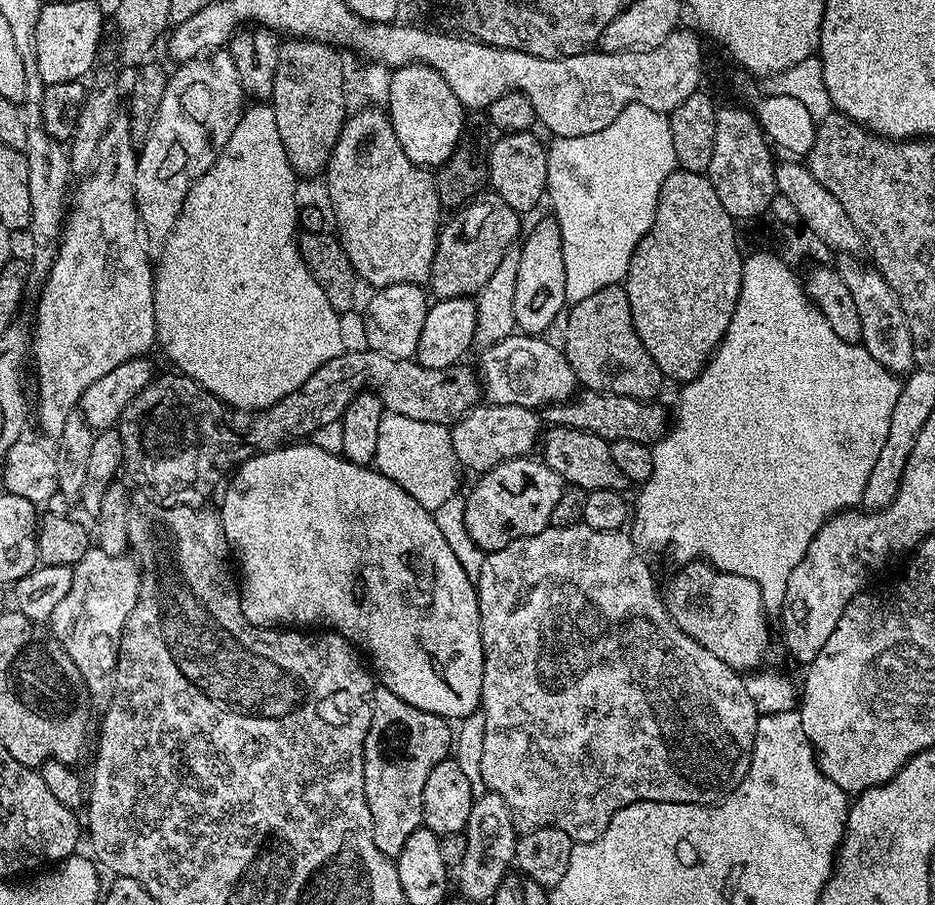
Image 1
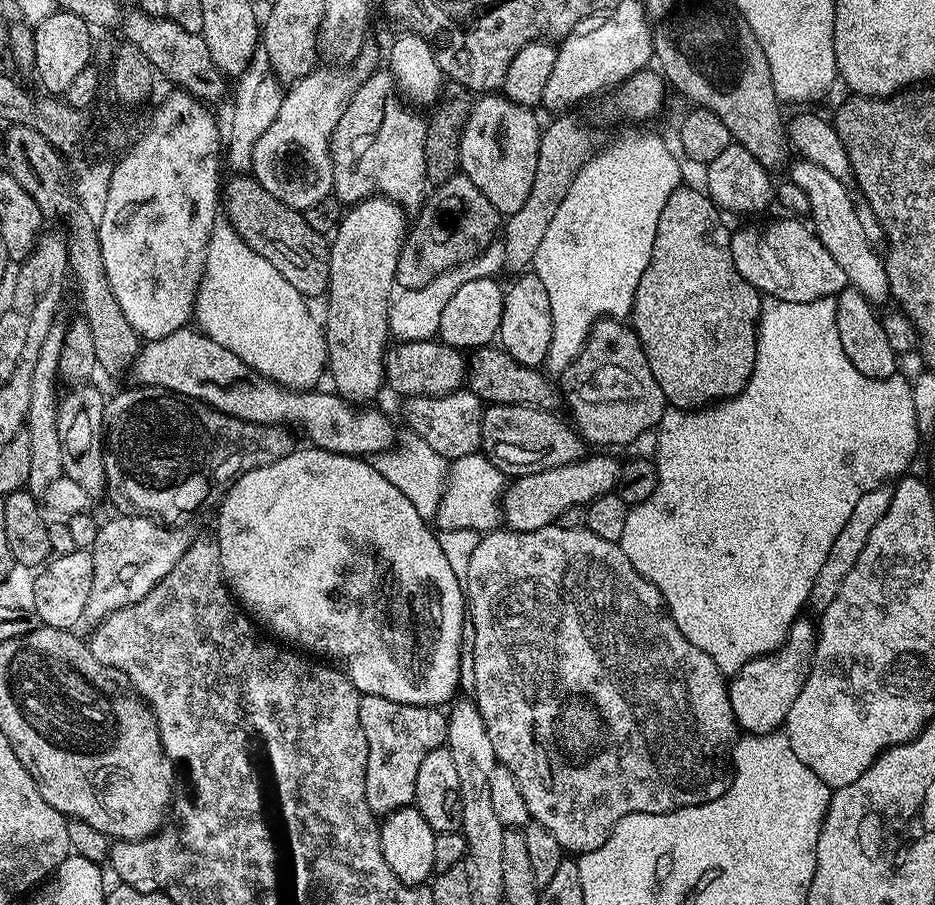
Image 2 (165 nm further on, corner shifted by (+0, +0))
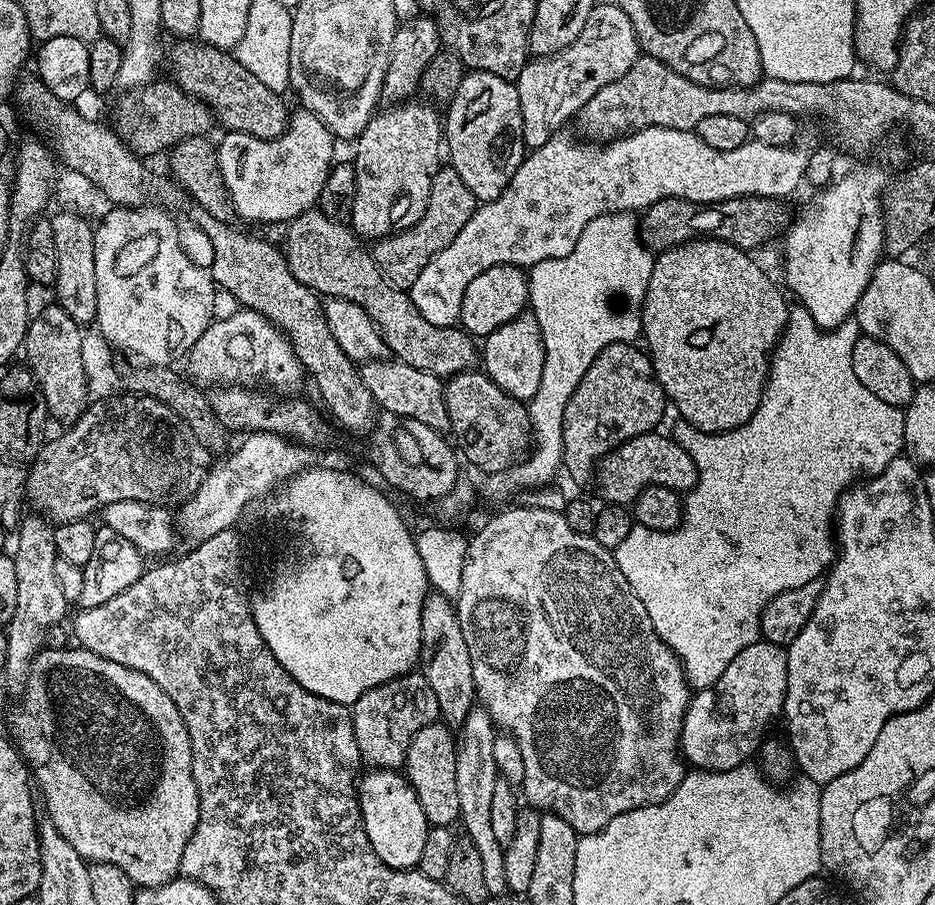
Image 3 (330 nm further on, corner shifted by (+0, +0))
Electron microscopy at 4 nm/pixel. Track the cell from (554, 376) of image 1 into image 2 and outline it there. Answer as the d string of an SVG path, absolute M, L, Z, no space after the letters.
M439 339L423 340L422 342L410 342L402 340L393 343L384 354L384 379L387 387L401 392L401 397L409 396L445 396L448 392L455 392L466 380L466 356L463 351L452 348Z

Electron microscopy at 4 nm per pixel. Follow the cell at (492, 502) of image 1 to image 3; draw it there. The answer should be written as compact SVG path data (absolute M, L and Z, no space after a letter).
M653 430L646 434L638 434L626 442L622 442L612 452L607 452L594 469L594 485L600 496L608 504L631 505L633 500L646 486L666 486L681 494L691 493L699 478L698 470L682 450L682 446L671 435Z

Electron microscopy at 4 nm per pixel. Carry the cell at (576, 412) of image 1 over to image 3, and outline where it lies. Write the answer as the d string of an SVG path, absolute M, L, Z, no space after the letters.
M309 210L287 221L287 228L282 251L294 278L321 297L337 296L362 306L395 359L406 366L414 366L414 370L426 370L426 374L441 378L477 367L477 341L459 327L443 328L426 322L426 318L418 314L418 306L414 306L411 295L403 288L395 288L380 273L371 251L363 248L365 245L347 223L322 211Z

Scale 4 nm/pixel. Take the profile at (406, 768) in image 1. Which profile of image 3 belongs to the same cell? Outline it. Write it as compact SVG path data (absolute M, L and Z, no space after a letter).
M416 670L405 671L390 682L374 686L350 706L354 738L358 742L361 761L372 770L396 770L408 753L410 742L422 726L437 723L440 716L438 698L430 690L430 682Z

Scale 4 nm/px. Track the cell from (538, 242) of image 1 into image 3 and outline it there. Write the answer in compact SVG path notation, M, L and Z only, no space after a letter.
M521 314L506 326L498 326L482 340L482 368L499 388L515 400L529 401L542 386L542 366L546 362L542 330L530 314Z

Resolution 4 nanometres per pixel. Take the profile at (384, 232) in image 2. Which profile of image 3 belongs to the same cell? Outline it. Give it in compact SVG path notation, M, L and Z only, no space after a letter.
M400 102L388 106L385 112L377 111L354 141L358 190L354 190L350 227L357 237L368 242L412 228L422 218L430 198L432 176L442 166L441 113L439 116L431 103L412 103L416 102Z

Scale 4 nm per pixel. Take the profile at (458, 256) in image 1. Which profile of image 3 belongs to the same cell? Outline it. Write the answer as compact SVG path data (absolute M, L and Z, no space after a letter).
M441 166L432 176L430 198L422 218L418 218L412 228L395 232L394 235L386 236L371 245L372 259L376 261L378 270L395 288L412 289L414 278L422 274L422 266L426 266L426 262L430 262L430 258L434 258L438 250L446 250L446 246L450 246L450 242L458 238L458 230L462 230L466 222L470 222L477 207L476 196L470 194L466 182L458 178L458 170Z

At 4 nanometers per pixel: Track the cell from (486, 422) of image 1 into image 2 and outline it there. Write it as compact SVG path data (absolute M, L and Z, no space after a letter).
M457 390L445 396L409 396L404 403L404 424L427 442L430 450L438 450L450 462L480 448L480 431L485 405L472 392Z

